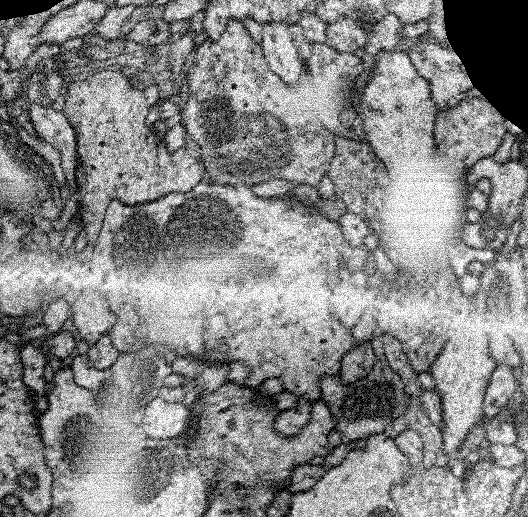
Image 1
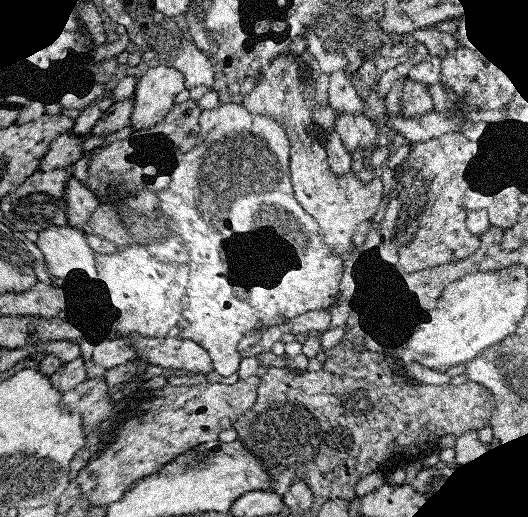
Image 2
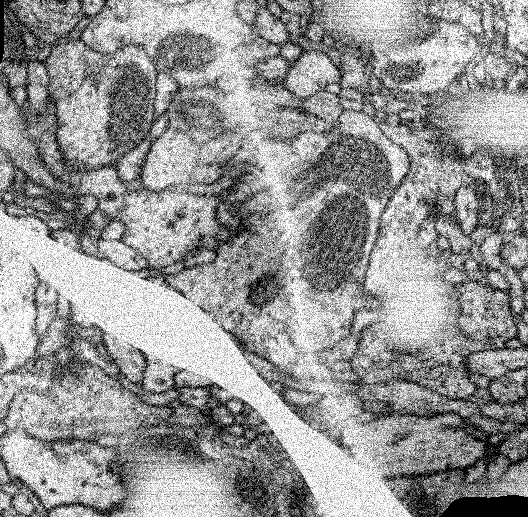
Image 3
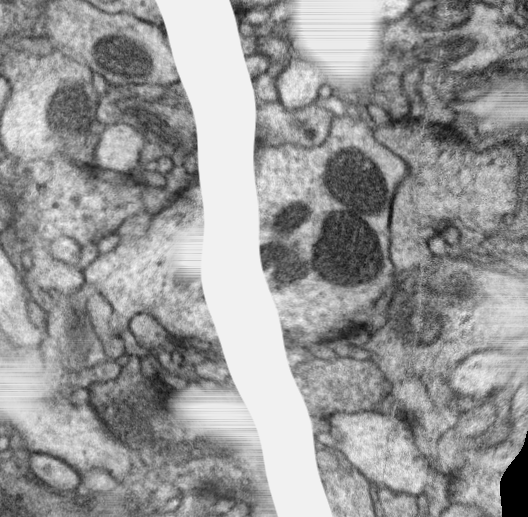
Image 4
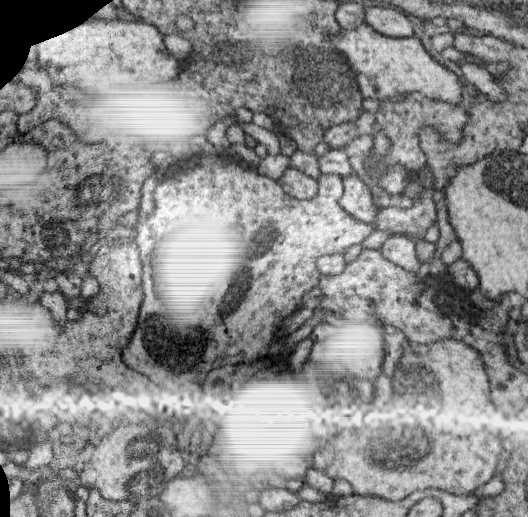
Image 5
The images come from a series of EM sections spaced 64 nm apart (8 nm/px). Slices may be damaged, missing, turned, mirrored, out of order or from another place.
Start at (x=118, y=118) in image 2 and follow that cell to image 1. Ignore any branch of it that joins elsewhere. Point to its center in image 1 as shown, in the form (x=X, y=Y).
(x=104, y=355)

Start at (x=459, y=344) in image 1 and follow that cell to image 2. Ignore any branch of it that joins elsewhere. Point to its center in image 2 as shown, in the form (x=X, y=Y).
(x=205, y=477)

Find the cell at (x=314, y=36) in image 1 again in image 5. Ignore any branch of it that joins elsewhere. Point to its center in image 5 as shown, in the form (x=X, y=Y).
(x=1, y=128)

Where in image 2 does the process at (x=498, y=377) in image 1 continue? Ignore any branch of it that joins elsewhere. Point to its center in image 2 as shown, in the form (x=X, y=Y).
(x=253, y=505)

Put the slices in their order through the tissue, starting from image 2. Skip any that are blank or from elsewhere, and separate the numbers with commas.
2, 3, 5, 4, 1

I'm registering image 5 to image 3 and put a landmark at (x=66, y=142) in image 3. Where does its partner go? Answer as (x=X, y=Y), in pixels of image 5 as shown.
(x=473, y=372)

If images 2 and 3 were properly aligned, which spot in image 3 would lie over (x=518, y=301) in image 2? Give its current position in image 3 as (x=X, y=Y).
(x=471, y=451)

